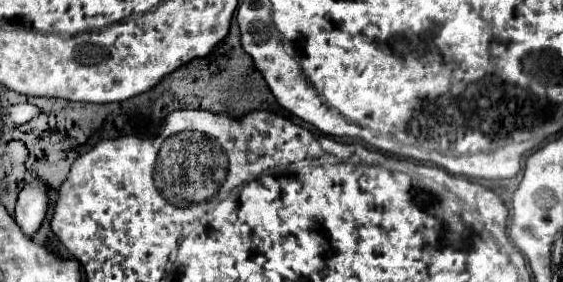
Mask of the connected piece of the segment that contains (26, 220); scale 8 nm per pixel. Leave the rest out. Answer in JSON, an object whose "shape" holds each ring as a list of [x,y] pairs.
{"shape":[[[42,178],[32,180],[22,188],[16,204],[16,222],[22,226],[26,236],[32,236],[46,218],[48,202],[50,202],[48,192],[50,186]]]}

